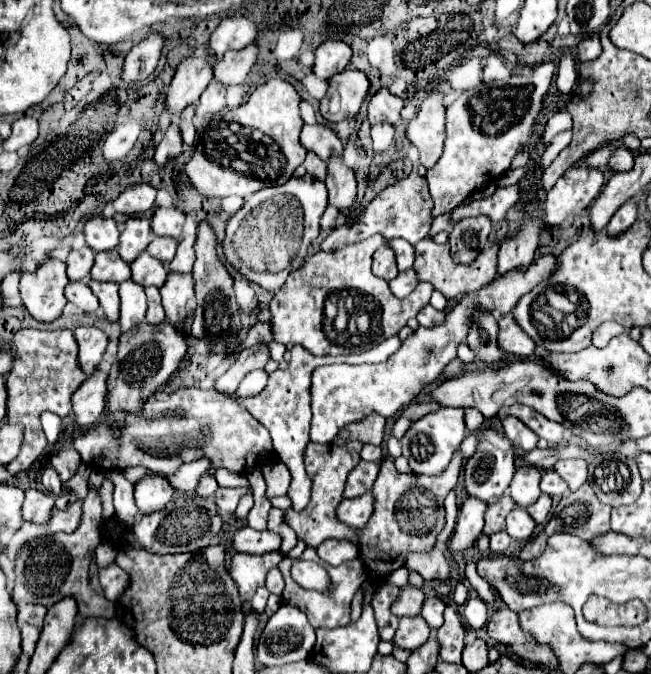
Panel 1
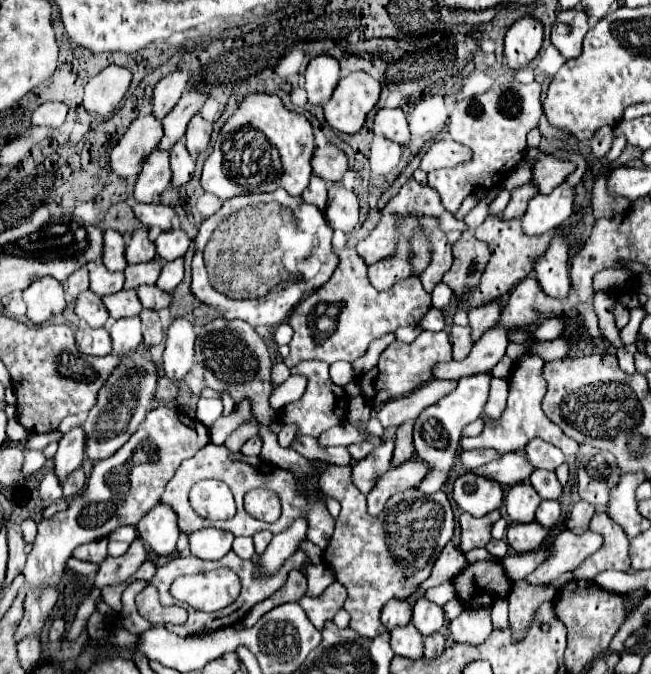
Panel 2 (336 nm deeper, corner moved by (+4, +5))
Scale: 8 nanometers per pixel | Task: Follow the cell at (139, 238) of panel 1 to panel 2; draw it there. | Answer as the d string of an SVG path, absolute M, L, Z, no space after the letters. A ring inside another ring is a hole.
M140 228L132 234L130 244L126 246L126 260L128 264L140 264L140 262L150 262L156 256L154 244L148 240L148 230Z

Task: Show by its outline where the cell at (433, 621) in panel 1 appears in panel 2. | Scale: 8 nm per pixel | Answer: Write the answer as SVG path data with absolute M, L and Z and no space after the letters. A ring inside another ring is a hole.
M418 598L412 610L412 624L422 636L430 636L444 626L444 610L426 598Z

